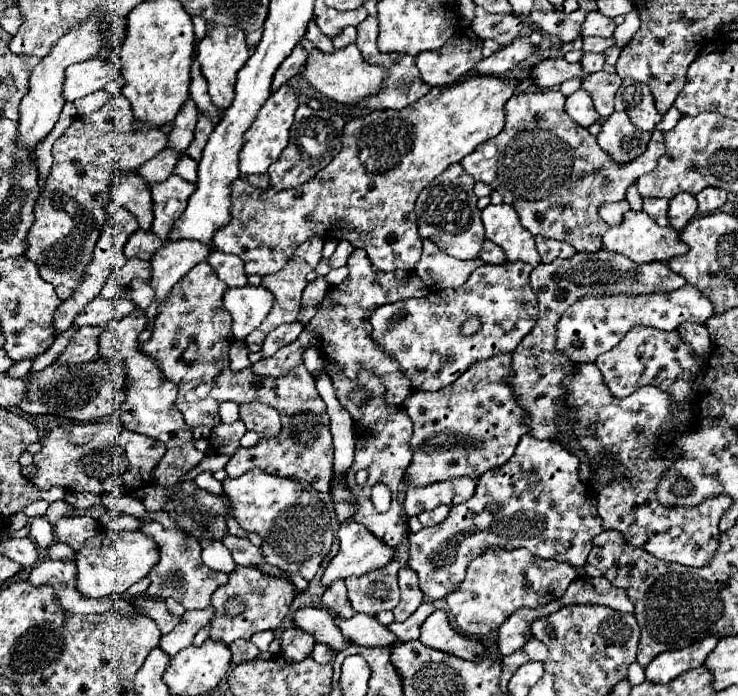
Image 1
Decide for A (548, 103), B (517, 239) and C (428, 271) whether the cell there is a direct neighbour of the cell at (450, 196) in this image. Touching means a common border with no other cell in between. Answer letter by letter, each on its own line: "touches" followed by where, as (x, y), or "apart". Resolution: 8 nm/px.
A: touches (467, 172)
B: touches (483, 225)
C: touches (446, 252)

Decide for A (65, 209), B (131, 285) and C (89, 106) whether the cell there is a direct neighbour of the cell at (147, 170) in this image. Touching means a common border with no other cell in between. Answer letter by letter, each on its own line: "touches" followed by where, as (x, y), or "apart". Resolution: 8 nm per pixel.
A: touches (150, 159)
B: apart
C: apart

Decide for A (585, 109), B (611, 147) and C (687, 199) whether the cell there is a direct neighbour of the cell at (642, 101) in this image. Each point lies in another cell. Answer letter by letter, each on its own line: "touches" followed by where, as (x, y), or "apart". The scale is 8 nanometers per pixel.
A: apart
B: touches (632, 121)
C: apart

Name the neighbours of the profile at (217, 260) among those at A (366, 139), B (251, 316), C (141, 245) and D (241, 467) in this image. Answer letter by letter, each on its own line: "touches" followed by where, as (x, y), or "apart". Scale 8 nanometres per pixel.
A: touches (236, 256)
B: touches (238, 286)
C: apart
D: touches (216, 274)

